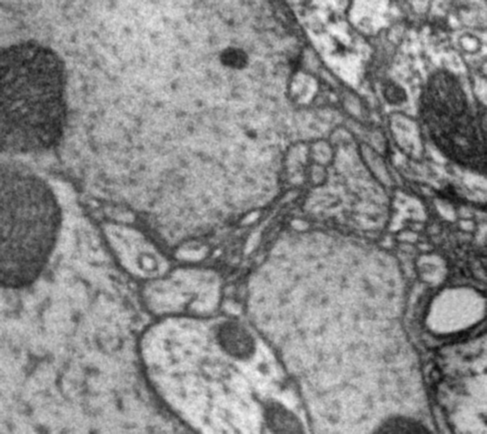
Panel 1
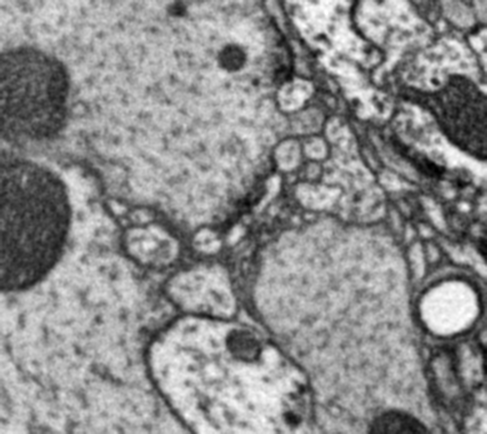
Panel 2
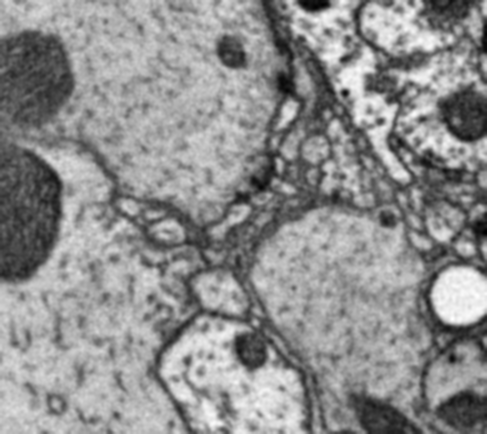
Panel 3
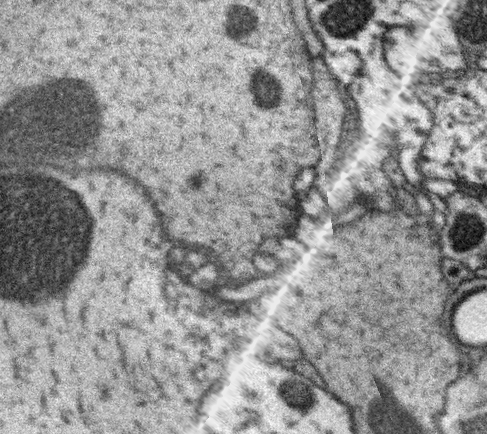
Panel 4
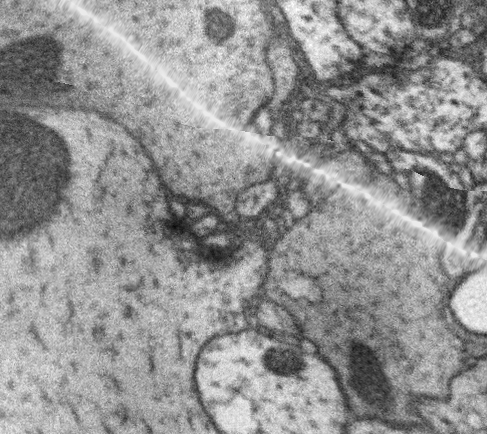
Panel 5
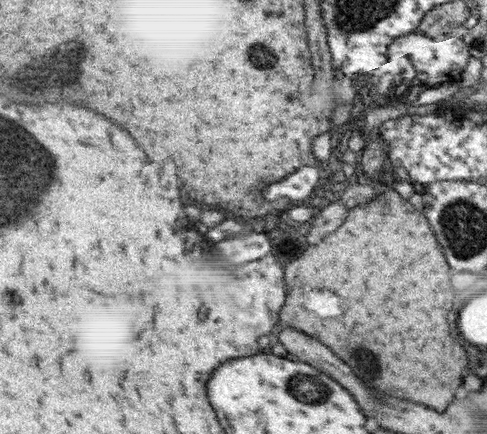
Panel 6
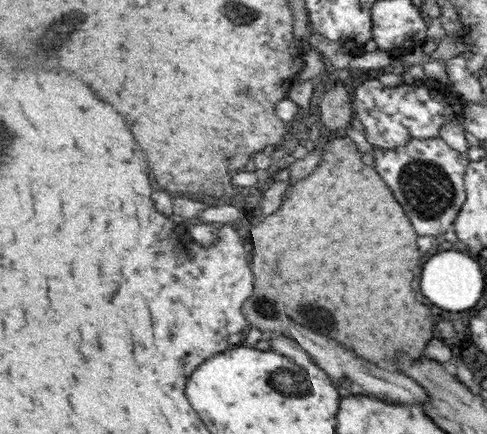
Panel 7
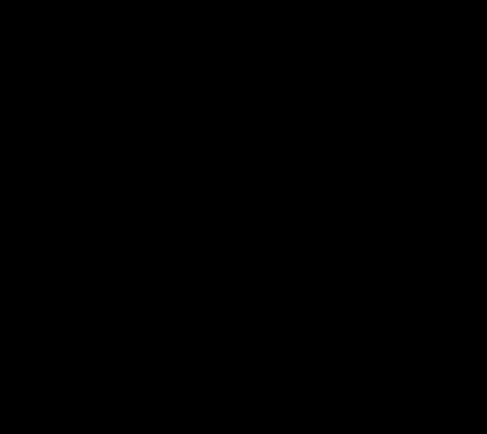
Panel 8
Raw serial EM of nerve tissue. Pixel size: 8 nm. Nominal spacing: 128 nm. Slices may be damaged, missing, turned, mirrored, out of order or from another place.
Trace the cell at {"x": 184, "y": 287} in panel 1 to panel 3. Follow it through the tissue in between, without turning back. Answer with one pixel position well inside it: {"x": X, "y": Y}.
{"x": 220, "y": 290}

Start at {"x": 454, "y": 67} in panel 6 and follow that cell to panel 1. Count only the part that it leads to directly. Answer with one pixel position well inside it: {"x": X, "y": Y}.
{"x": 372, "y": 11}

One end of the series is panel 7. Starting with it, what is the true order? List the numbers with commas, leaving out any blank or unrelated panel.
7, 6, 5, 4, 3, 2, 1

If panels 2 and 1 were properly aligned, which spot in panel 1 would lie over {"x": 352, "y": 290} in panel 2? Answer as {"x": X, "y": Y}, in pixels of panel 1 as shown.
{"x": 352, "y": 282}

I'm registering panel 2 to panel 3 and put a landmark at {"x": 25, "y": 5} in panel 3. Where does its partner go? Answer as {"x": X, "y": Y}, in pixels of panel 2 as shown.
{"x": 20, "y": 11}

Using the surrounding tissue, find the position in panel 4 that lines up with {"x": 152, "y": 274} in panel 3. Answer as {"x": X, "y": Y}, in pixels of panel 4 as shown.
{"x": 172, "y": 326}

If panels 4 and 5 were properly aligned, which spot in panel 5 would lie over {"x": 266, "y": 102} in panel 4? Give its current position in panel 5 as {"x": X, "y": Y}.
{"x": 216, "y": 45}

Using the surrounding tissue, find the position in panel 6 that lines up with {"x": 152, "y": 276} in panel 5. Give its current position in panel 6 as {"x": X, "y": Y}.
{"x": 154, "y": 286}

